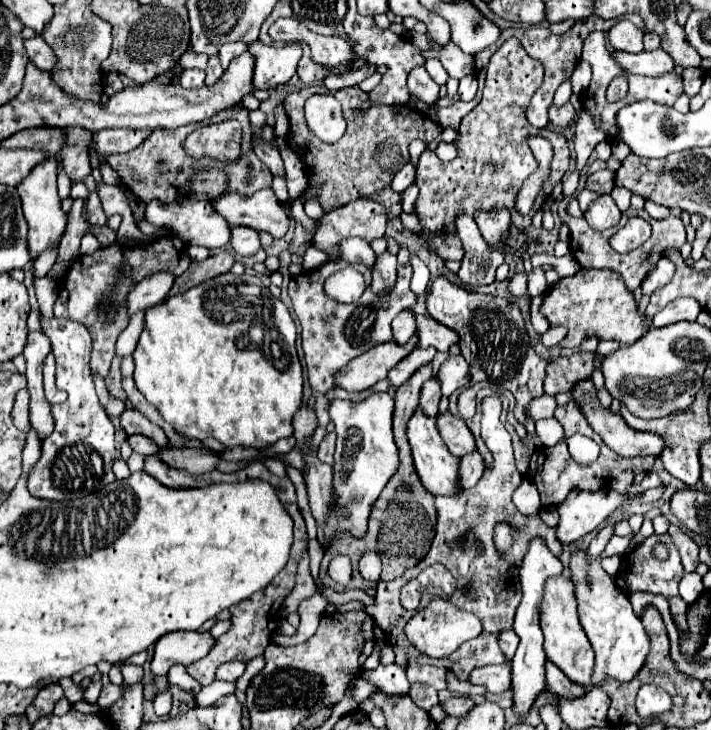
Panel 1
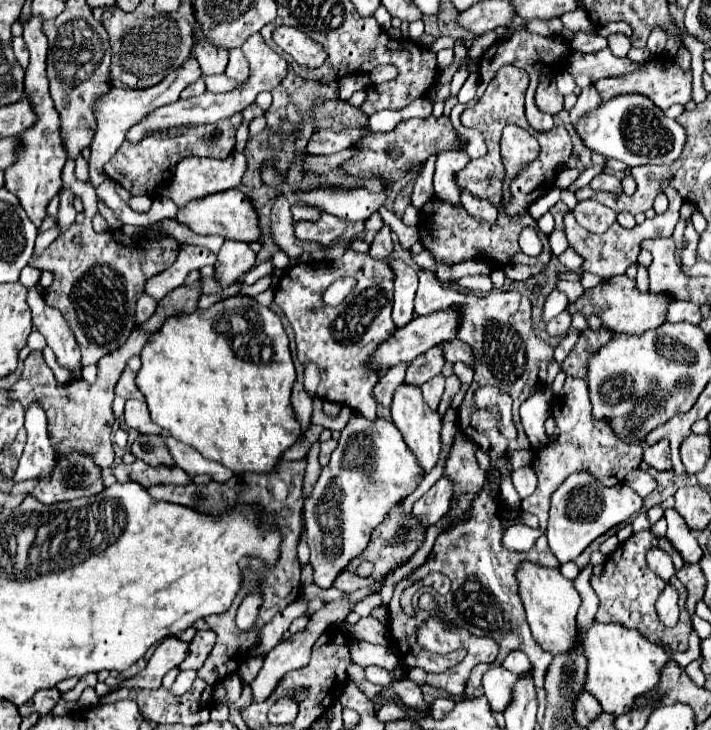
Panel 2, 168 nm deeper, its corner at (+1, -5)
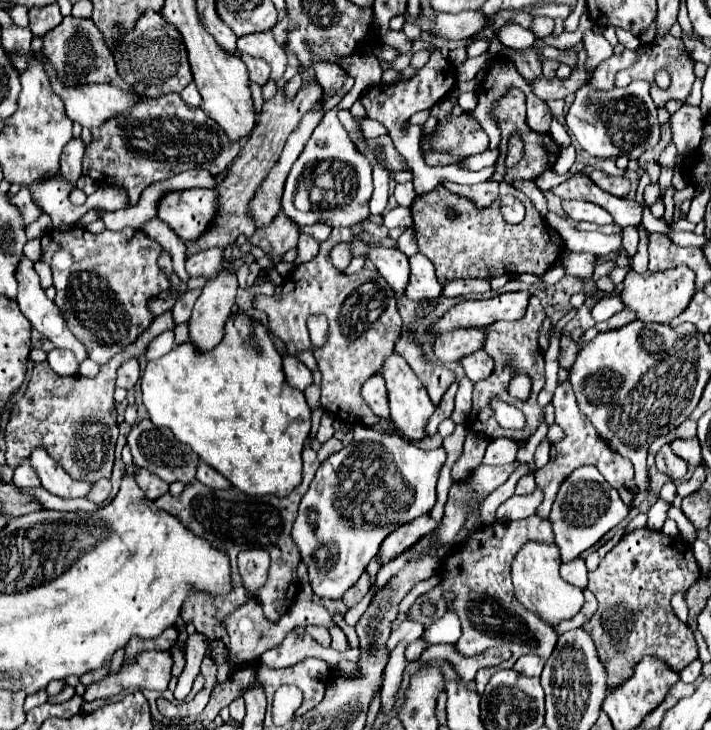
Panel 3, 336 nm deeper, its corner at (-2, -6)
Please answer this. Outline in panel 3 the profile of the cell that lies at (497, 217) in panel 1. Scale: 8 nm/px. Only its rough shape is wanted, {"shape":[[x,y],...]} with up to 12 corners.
{"shape":[[444,181],[452,193],[468,197],[476,207],[498,199],[498,183],[458,185]]}

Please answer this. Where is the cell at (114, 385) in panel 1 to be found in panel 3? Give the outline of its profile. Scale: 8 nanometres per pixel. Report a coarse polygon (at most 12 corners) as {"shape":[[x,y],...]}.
{"shape":[[158,315],[92,379],[36,363],[6,427],[8,465],[42,447],[108,479],[116,369],[174,329]]}

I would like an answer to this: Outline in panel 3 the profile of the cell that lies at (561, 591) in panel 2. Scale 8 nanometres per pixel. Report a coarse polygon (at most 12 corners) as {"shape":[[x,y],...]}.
{"shape":[[528,541],[512,561],[516,599],[554,627],[582,589],[560,573],[556,545]]}

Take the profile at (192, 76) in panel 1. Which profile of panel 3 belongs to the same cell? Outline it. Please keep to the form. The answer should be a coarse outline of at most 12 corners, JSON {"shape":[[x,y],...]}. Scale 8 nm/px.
{"shape":[[192,83],[182,89],[182,97],[188,105],[200,107],[202,97]]}

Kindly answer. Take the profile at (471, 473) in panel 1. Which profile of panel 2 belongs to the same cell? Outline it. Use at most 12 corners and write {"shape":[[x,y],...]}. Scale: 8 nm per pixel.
{"shape":[[441,476],[413,514],[431,526],[447,512],[455,484]]}

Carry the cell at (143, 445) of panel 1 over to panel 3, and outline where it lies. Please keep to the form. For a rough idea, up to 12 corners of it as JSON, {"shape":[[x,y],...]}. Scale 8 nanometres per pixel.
{"shape":[[132,425],[134,463],[166,483],[196,479],[200,457],[166,427]]}

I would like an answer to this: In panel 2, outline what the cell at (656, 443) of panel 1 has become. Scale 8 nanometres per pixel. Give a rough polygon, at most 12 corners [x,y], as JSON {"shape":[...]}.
{"shape":[[667,440],[643,450],[643,462],[655,470],[671,470]]}

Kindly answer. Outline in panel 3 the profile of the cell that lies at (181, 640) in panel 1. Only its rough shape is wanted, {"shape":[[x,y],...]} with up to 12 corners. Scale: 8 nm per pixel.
{"shape":[[168,651],[138,653],[118,673],[86,687],[82,699],[106,699],[130,685],[166,691]]}

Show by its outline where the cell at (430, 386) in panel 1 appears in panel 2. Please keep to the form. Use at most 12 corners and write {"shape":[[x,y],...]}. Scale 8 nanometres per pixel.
{"shape":[[441,374],[421,386],[423,398],[437,412],[445,378]]}

